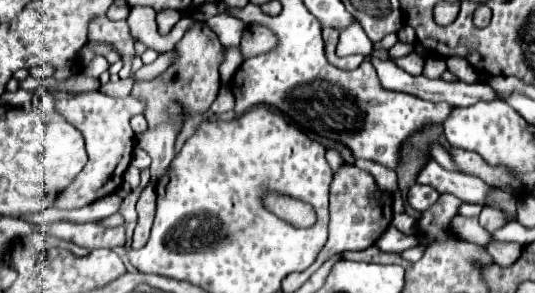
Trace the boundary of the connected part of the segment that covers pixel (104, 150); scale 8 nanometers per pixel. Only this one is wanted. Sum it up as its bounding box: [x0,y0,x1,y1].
[54,91,144,209]

